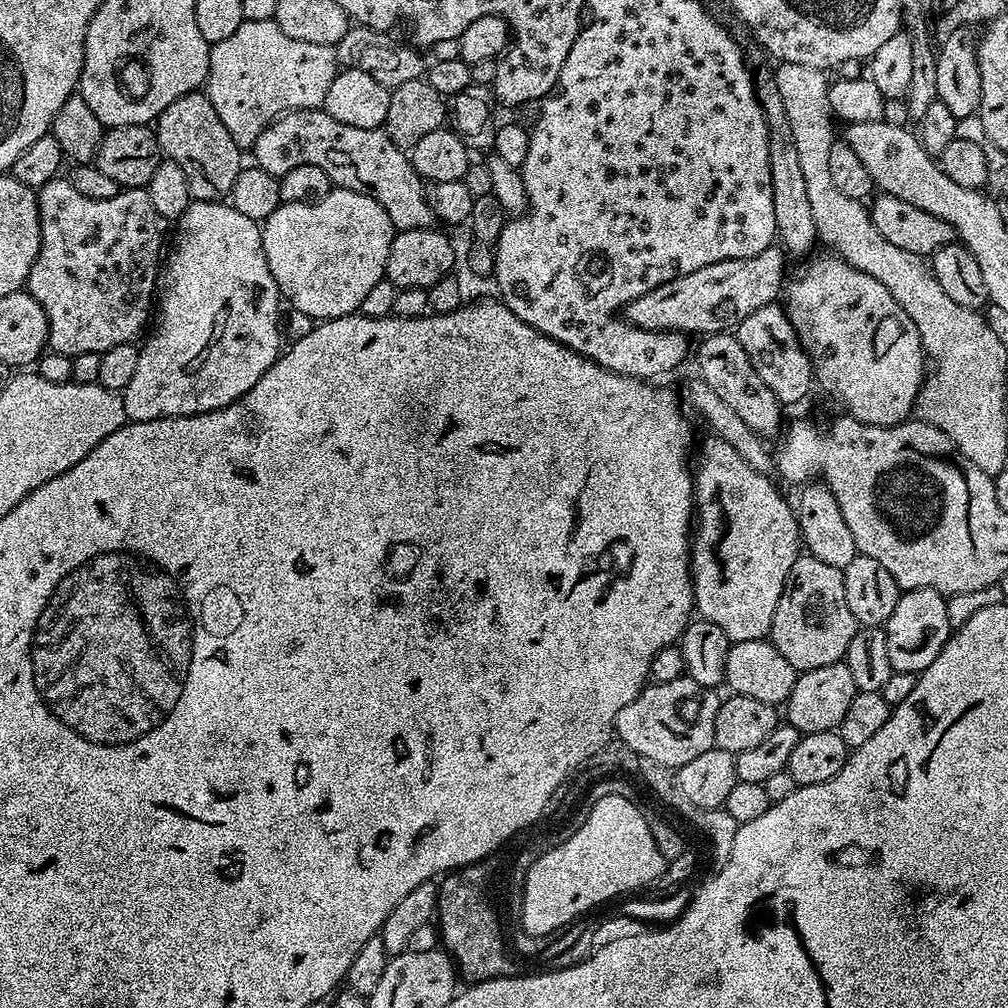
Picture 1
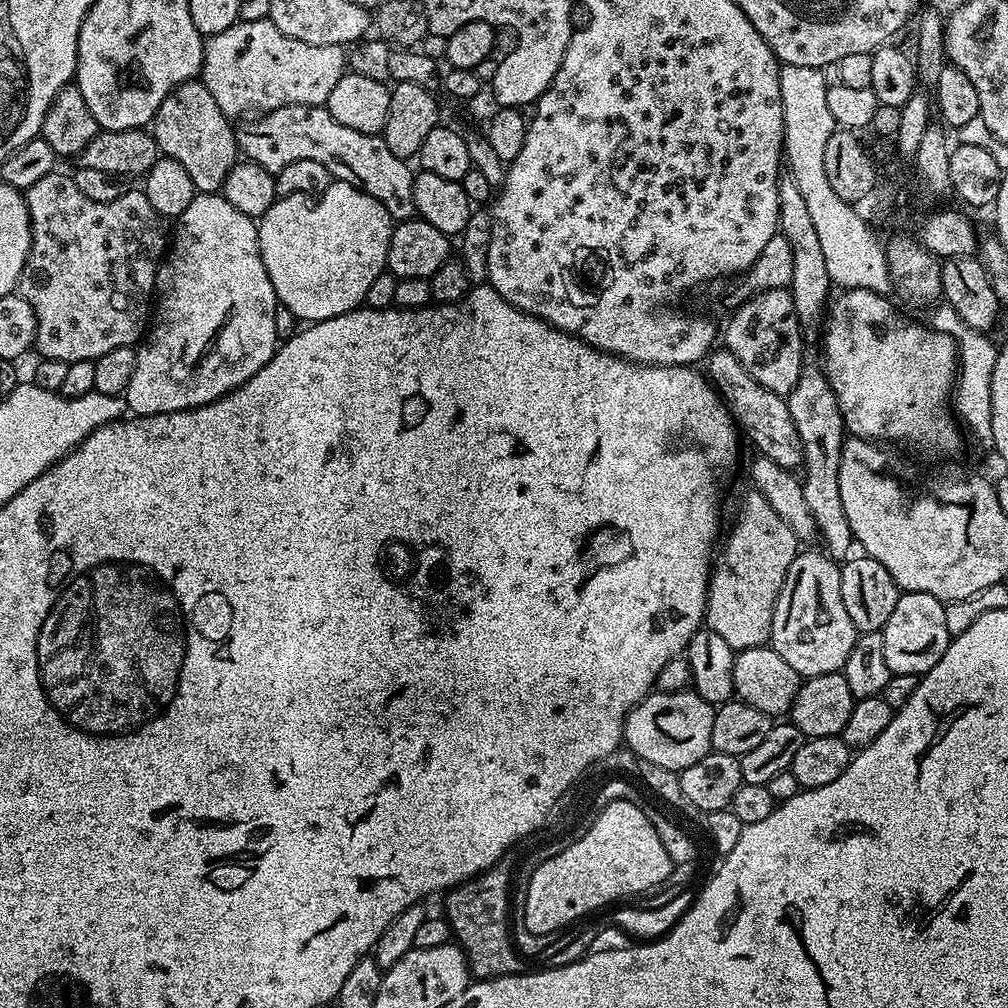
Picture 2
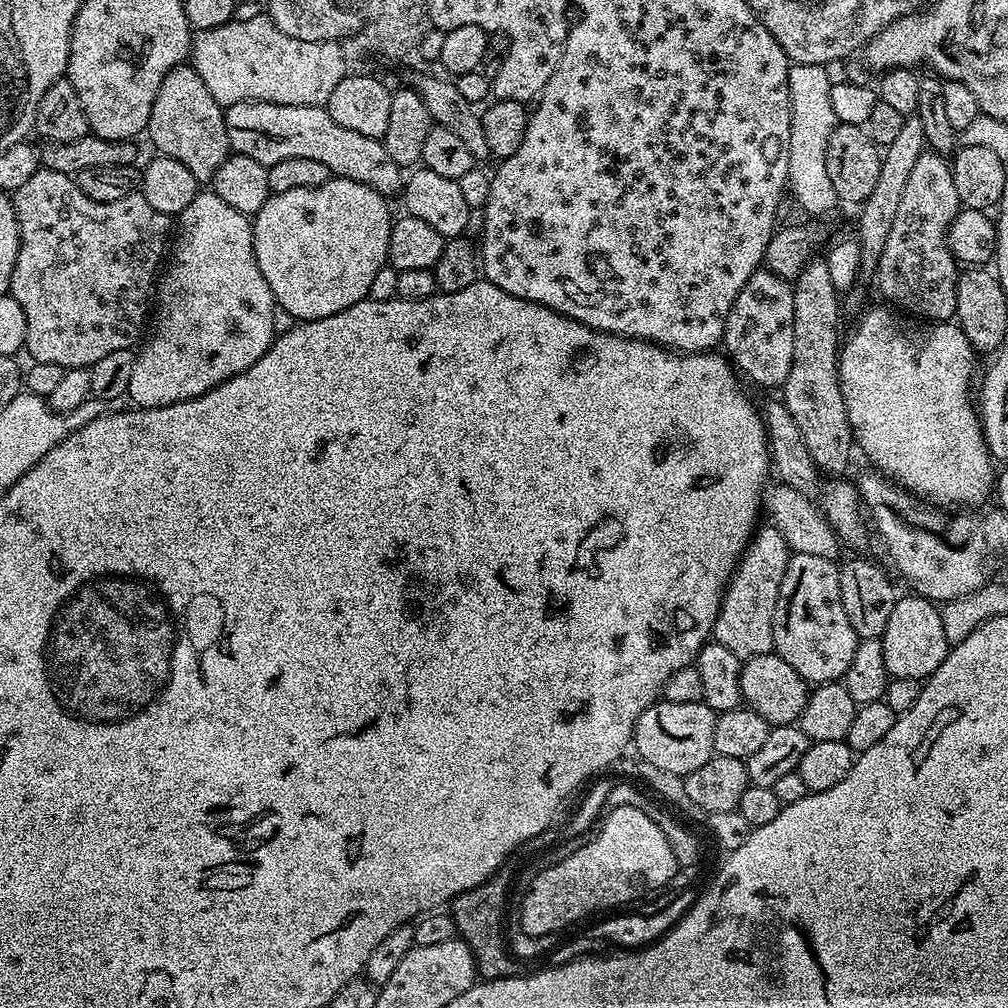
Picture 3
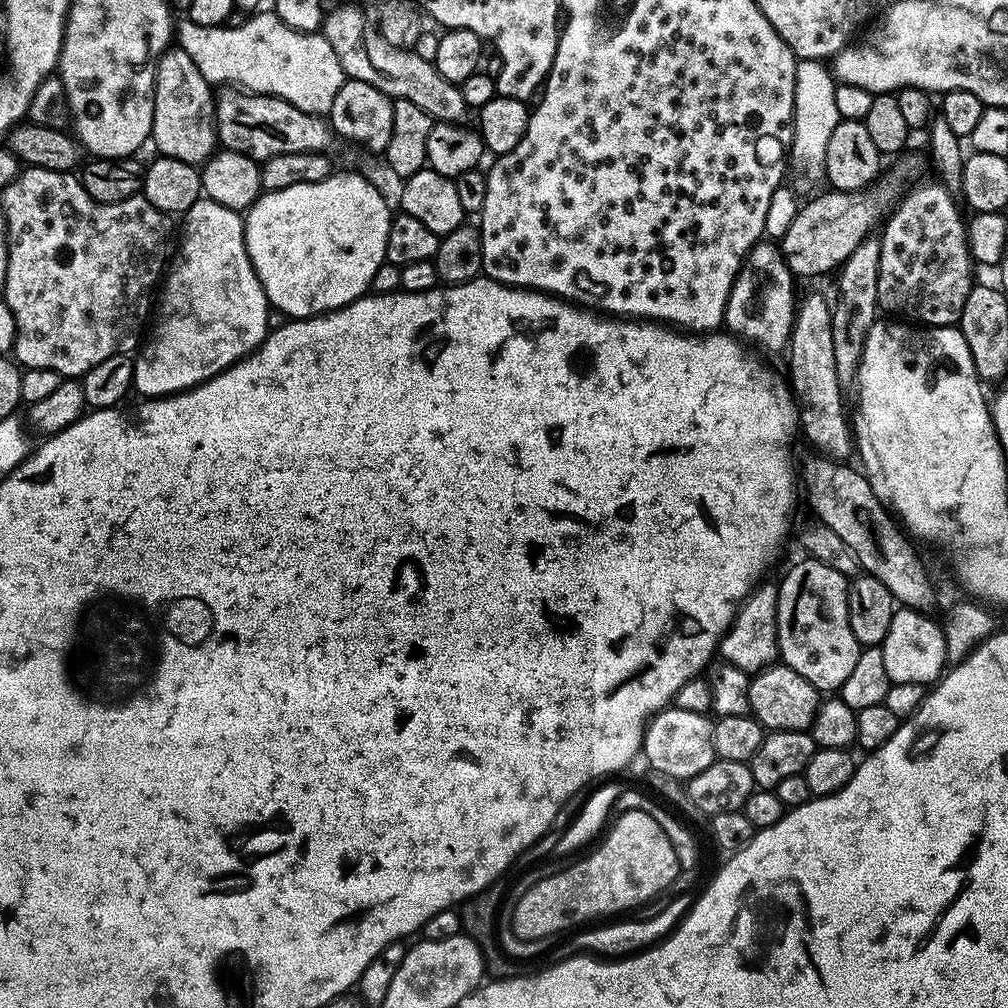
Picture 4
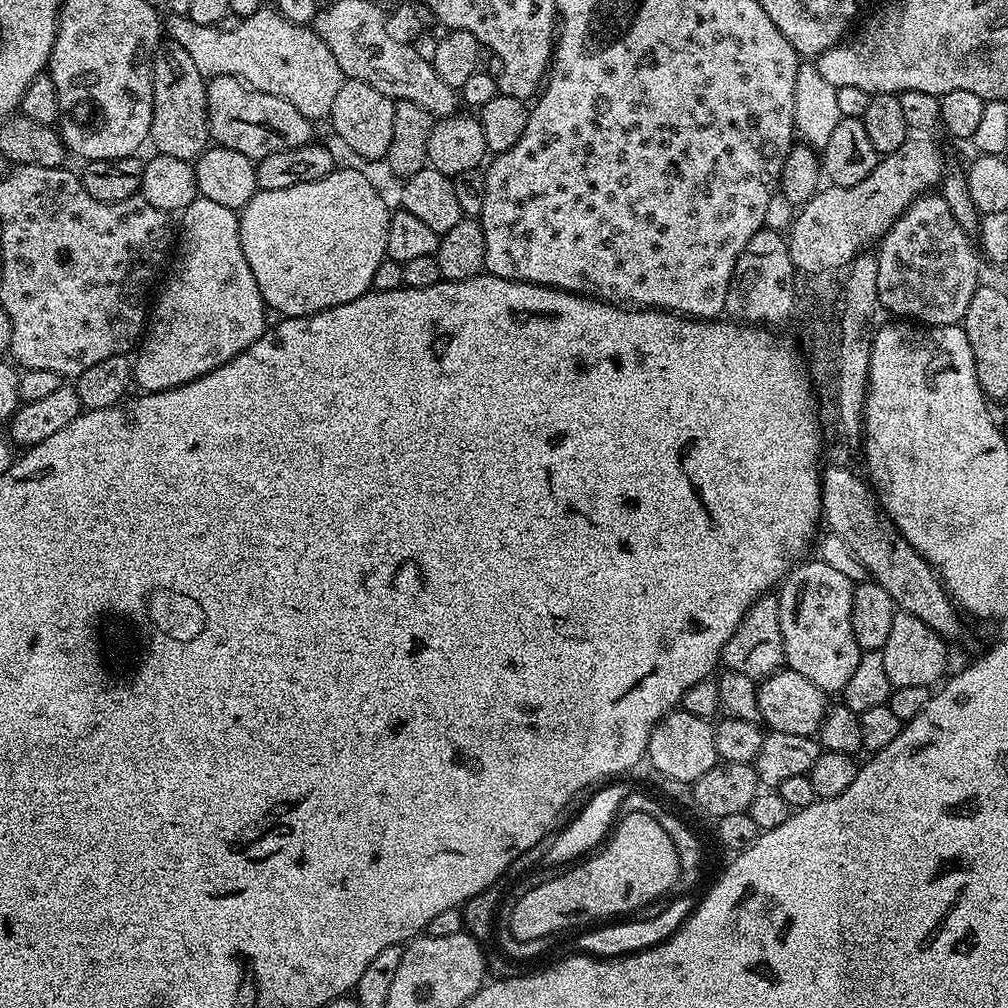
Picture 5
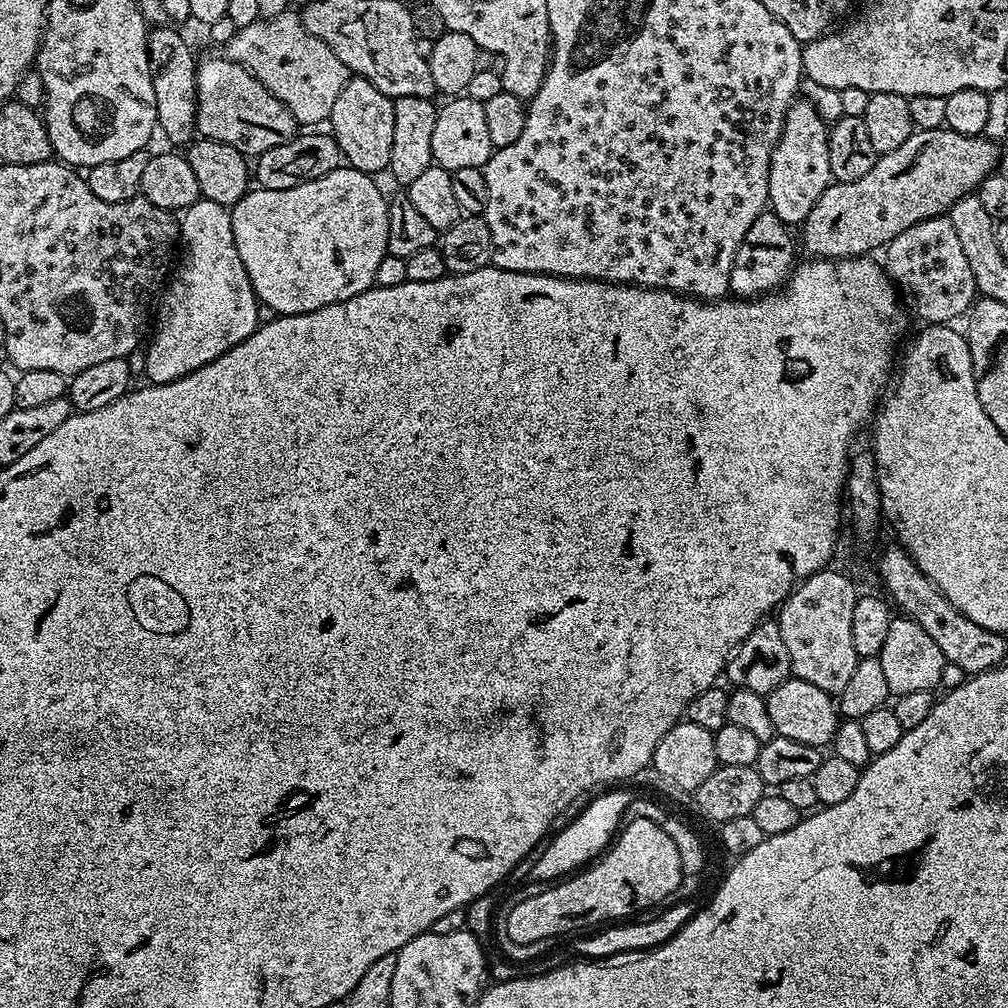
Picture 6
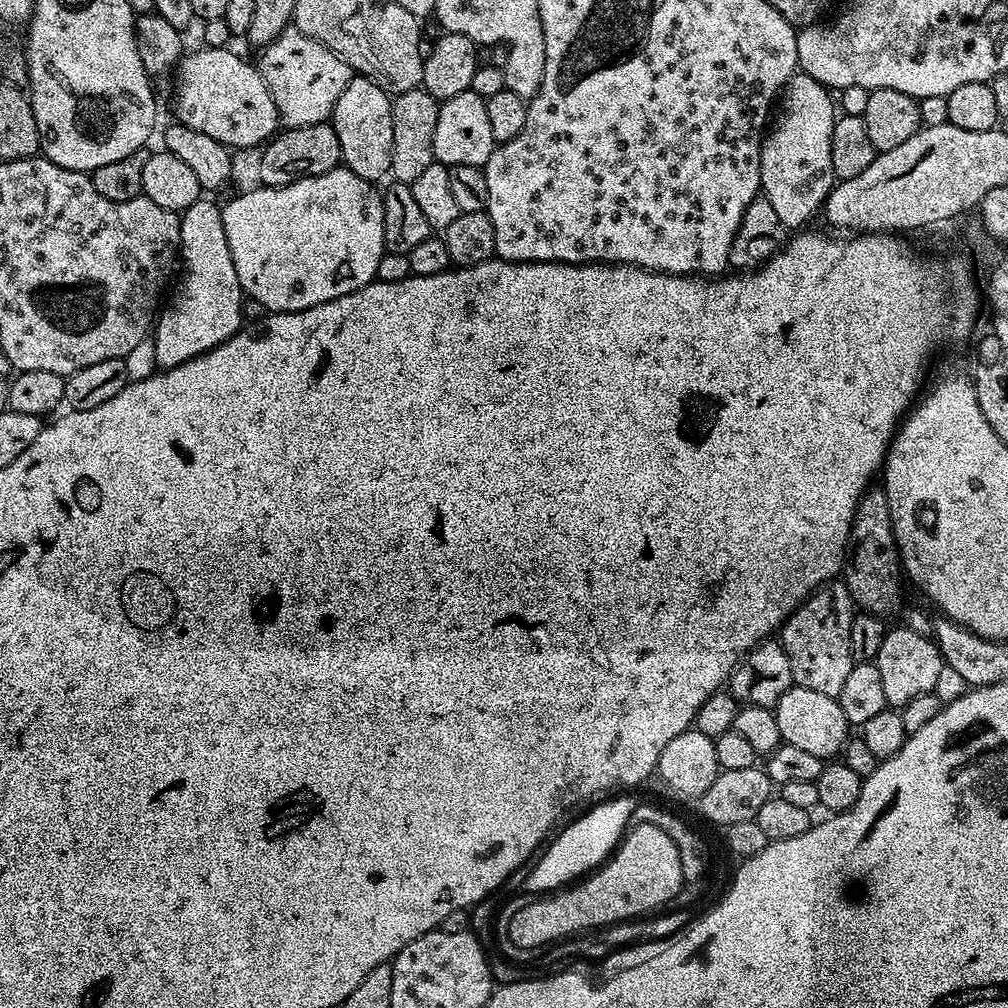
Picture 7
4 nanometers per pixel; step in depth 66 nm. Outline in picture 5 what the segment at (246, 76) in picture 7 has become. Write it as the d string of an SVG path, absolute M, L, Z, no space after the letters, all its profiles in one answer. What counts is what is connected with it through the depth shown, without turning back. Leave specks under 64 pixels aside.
M213 76L208 85L208 135L221 148L238 150L254 162L278 150L313 143L313 121L306 119L290 102L269 92L250 88L237 76Z

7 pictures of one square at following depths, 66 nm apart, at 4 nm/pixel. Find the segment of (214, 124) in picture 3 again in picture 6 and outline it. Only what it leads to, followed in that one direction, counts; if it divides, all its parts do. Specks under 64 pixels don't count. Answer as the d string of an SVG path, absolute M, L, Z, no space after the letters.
M153 27L148 33L148 57L150 58L150 74L154 82L154 98L156 99L156 118L159 135L169 140L169 145L187 146L197 135L196 130L196 69L198 56L192 53L190 45L184 41L179 27Z

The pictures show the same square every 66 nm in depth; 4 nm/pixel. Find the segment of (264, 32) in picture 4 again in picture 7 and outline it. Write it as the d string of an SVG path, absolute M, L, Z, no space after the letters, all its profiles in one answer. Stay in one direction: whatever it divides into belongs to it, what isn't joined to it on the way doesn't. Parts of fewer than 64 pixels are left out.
M295 26L288 27L277 40L267 44L259 56L260 73L287 127L323 124L331 117L350 79L347 62L314 38L299 32Z

